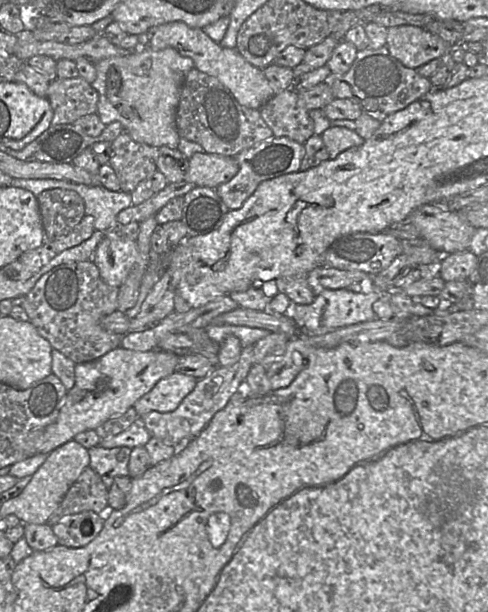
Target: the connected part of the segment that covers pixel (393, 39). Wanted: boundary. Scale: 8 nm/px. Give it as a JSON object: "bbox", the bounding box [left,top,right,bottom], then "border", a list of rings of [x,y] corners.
{"bbox":[386,25,449,70],"border":[[[410,25],[388,28],[386,47],[405,67],[415,70],[449,51],[439,36]]]}

